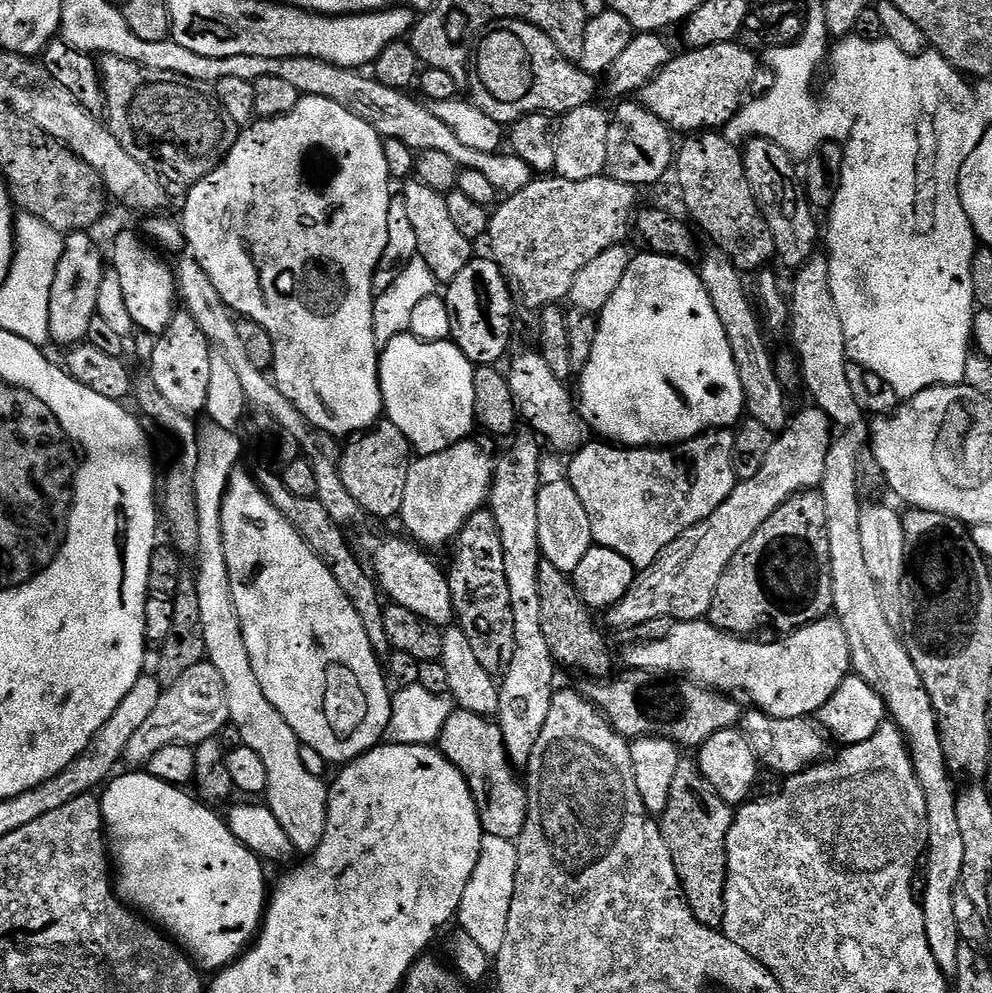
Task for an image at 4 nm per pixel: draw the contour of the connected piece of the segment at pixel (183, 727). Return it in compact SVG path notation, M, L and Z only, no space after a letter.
M207 662L195 664L182 674L182 678L178 678L178 682L167 685L161 691L158 706L154 706L150 718L146 718L146 722L142 722L142 727L134 733L134 738L130 738L124 760L132 766L147 765L151 756L173 746L195 746L204 740L219 737L220 727L228 723L226 686L222 686L218 670Z

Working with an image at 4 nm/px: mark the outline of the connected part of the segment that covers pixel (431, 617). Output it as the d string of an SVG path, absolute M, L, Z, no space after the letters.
M403 535L400 536L384 536L381 540L374 541L368 548L368 556L372 559L370 572L379 591L391 603L418 614L426 622L437 626L451 625L456 611L450 598L447 571L443 567L439 568L428 557L431 555L423 547L417 546Z

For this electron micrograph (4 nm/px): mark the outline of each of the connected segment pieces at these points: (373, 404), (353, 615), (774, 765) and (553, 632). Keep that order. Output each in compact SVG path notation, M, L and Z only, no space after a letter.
M301 96L298 106L294 106L294 110L290 110L290 114L285 116L275 116L269 120L263 118L257 119L255 122L247 125L237 135L234 146L228 152L228 157L217 166L210 174L206 174L206 178L202 178L193 188L189 188L184 200L184 220L182 219L182 227L184 230L184 243L191 259L197 260L202 266L202 270L206 270L206 274L210 274L210 282L214 282L218 294L222 294L222 302L226 302L226 306L235 310L243 319L258 322L258 326L262 326L266 330L266 334L270 334L270 338L274 342L274 362L271 371L274 373L274 383L276 387L282 390L282 394L286 394L286 398L290 398L290 402L294 402L294 406L305 418L314 426L318 426L322 430L326 430L331 436L337 438L348 438L353 434L367 432L381 419L384 412L384 399L382 398L382 390L380 389L380 352L374 338L374 306L376 305L372 283L374 282L374 274L376 268L380 265L382 254L386 250L386 217L390 214L390 202L394 195L393 185L390 183L390 177L386 170L386 154L384 153L384 140L373 128L366 122L362 122L362 118L358 118L354 114L350 114L350 110L346 110L342 106L338 106L338 102L330 102L330 98L318 98L317 96Z
M243 470L232 473L232 481L228 483L228 489L222 502L222 546L226 546L226 564L230 570L230 594L234 594L234 610L238 610L242 638L246 638L246 651L250 653L250 663L254 665L254 675L257 676L258 682L262 686L262 694L266 694L266 698L270 698L270 706L274 706L274 710L278 710L278 714L282 714L282 718L286 718L286 722L290 722L290 730L294 730L301 745L316 750L329 765L349 764L352 760L358 759L363 752L375 748L385 739L392 709L390 684L386 679L381 657L376 656L371 648L365 627L362 626L362 619L358 618L357 610L354 610L350 599L343 593L341 586L338 586L334 574L316 556L298 530L271 505L270 498L260 489L257 481L252 476L248 477Z
M748 710L742 716L742 731L750 746L754 750L757 760L765 769L781 772L781 777L793 776L795 772L802 772L814 764L825 759L829 737L815 719L802 718L774 718L759 710Z
M541 559L538 570L538 594L542 598L542 634L546 637L546 646L561 669L581 668L589 672L592 678L608 678L613 675L612 652L604 641L602 633L592 621L593 609L582 602L582 598L572 585L569 573L558 570L558 566L549 560Z

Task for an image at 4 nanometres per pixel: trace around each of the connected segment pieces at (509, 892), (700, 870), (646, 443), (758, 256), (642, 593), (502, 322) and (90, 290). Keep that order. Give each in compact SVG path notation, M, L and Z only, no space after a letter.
M485 836L482 850L478 858L478 866L474 866L474 874L466 886L466 894L462 894L462 902L458 913L459 927L490 958L495 958L498 950L502 950L502 942L506 938L506 918L510 918L510 902L514 898L514 882L518 870L518 854L515 843L506 838Z
M681 759L659 826L666 838L666 846L670 846L670 858L674 858L674 870L678 870L680 889L684 891L686 902L694 918L707 928L723 929L724 926L728 877L726 838L730 834L733 815L733 805L727 804L712 789L710 782L706 782L699 763L695 759Z
M633 255L626 274L622 274L622 282L618 286L618 290L614 290L610 302L606 302L606 306L598 314L594 350L590 353L590 362L586 362L586 366L579 376L578 411L585 425L591 431L593 428L600 435L597 437L626 448L659 448L683 444L686 440L693 440L695 436L701 436L703 432L711 432L717 428L731 429L741 419L739 416L743 417L746 412L742 378L738 378L738 366L734 362L730 342L726 342L726 330L722 330L722 322L718 322L714 302L710 302L710 294L704 289L700 273L691 263L675 260L669 256Z
M705 130L687 137L674 156L674 177L680 183L684 204L692 215L691 223L725 252L741 274L767 269L776 256L774 234L758 210L758 202L746 178L741 149L716 130Z
M809 406L802 409L797 416L795 413L783 431L773 439L772 449L770 454L766 454L762 470L758 470L754 478L739 481L736 489L726 498L726 502L722 502L722 506L718 506L718 510L714 510L714 514L710 514L708 520L694 525L690 530L683 532L674 543L666 546L663 554L637 575L630 590L626 590L626 594L618 603L607 609L609 626L627 630L642 622L651 622L653 618L670 618L674 622L679 622L707 617L726 566L730 566L734 554L738 554L738 550L742 550L742 546L746 546L746 542L754 538L754 530L758 530L758 526L762 526L762 522L766 522L766 518L770 518L770 514L774 514L774 510L778 510L778 506L782 506L792 496L797 496L799 492L805 490L819 489L826 474L826 454L831 445L830 421L821 408Z
M474 258L468 263L466 270L458 273L458 278L446 285L442 297L449 308L452 343L459 346L473 366L499 365L499 360L504 355L509 355L508 347L512 344L514 292L508 277L496 265L495 260Z
M69 232L64 236L62 258L58 258L58 270L54 274L54 286L50 286L50 337L53 341L71 346L87 341L90 318L96 314L98 290L106 271L106 256L100 253L96 240L88 232Z

